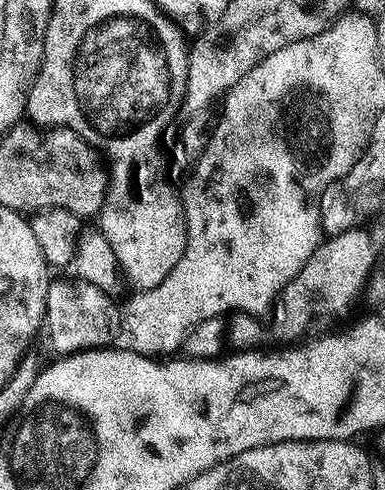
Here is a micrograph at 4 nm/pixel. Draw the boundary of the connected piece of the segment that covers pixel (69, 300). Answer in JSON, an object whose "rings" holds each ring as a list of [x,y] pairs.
{"rings":[[[78,277],[70,278],[52,280],[46,291],[43,334],[48,347],[57,355],[108,346],[115,335],[117,311],[113,309],[112,298],[95,285]]]}

